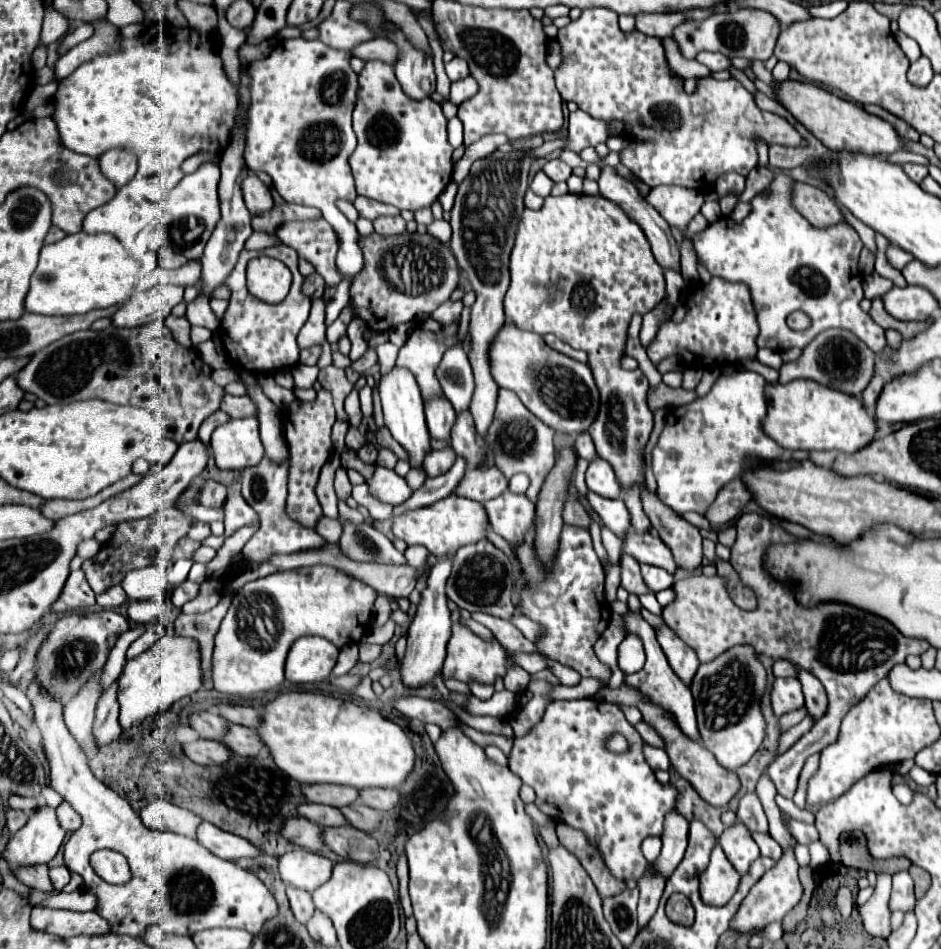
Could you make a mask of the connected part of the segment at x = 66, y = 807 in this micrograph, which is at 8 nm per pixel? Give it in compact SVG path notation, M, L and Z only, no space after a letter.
M68 802L60 804L58 810L56 810L56 814L58 814L58 822L66 830L66 834L72 834L72 832L78 830L78 826L82 826L80 816L74 812L74 808Z

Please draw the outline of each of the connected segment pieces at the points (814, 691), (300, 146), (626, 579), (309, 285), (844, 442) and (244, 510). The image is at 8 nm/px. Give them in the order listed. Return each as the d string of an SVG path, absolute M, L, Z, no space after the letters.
M798 668L800 676L798 680L802 682L802 690L804 690L804 698L806 698L806 710L808 710L808 716L818 722L822 718L822 714L826 714L826 690L824 686L818 682L818 678L814 678L810 672Z
M292 38L280 42L268 58L252 62L250 64L250 110L248 110L248 122L246 122L246 138L248 146L244 152L246 164L252 172L266 172L274 180L274 188L280 192L280 196L286 202L296 202L304 206L316 206L322 210L322 216L332 224L340 238L340 250L338 250L338 270L342 274L342 282L334 288L328 288L322 296L326 304L326 326L330 326L340 312L348 306L348 286L352 274L362 270L362 250L358 248L358 230L356 226L334 206L338 198L354 200L354 178L350 172L348 158L356 148L356 136L352 130L352 110L356 102L358 92L358 74L350 68L352 54L346 50L334 50L332 46L326 46L320 40L304 40L304 38Z
M624 554L620 560L620 568L622 568L622 586L628 590L628 594L636 594L636 596L650 594L648 586L640 576L640 564L632 556Z
M310 274L310 276L306 276L304 278L304 286L302 286L302 294L306 294L308 298L312 298L312 300L316 300L316 298L320 298L322 296L322 292L324 292L324 280L318 276L318 274Z
M792 380L788 384L766 384L768 412L762 430L784 450L840 450L856 452L872 442L876 422L866 414L862 400L826 388L812 380Z
M230 494L224 504L224 510L226 510L226 536L232 536L236 530L258 522L258 514L252 512L252 508L240 494Z

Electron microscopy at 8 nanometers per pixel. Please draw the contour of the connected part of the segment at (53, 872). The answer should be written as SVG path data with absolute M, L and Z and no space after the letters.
M58 866L58 868L50 868L50 880L54 884L56 890L62 890L68 882L70 882L70 872L66 866Z

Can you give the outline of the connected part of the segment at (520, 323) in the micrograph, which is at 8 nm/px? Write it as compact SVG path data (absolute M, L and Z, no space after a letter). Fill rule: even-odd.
M548 196L540 210L524 210L522 214L510 256L510 276L512 282L504 298L506 318L518 328L540 336L556 334L572 348L588 354L588 366L600 390L600 412L588 430L598 456L610 462L622 488L640 488L642 508L662 542L674 554L678 568L688 572L700 568L702 536L698 528L674 514L674 510L648 490L644 480L642 452L654 426L646 404L648 380L638 370L624 370L620 366L632 316L648 314L666 294L664 272L660 274L642 228L602 196ZM532 262L536 278L530 278L532 268L528 266Z

